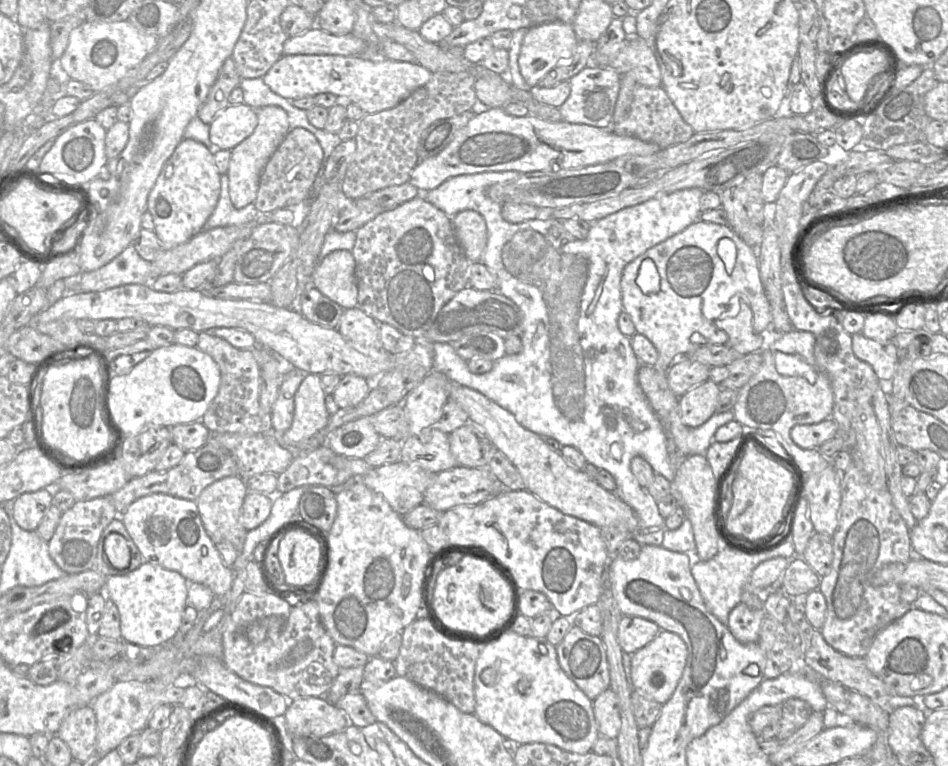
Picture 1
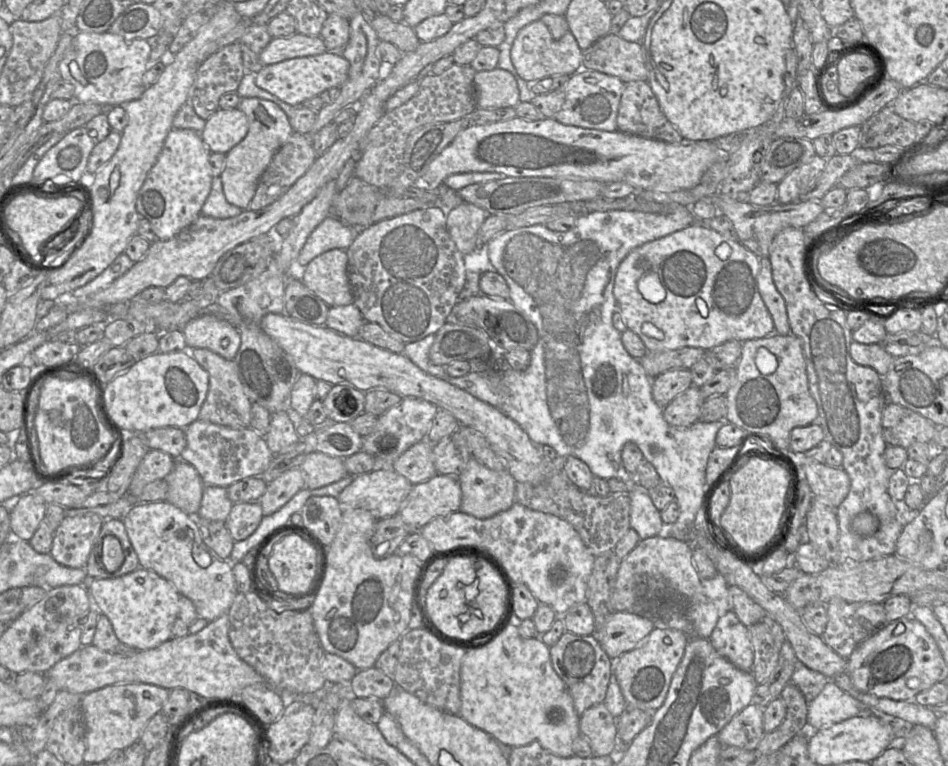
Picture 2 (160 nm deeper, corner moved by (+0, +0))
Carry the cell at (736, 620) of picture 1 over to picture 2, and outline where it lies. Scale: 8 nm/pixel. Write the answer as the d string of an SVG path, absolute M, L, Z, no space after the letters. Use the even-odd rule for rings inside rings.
M732 610L719 618L709 641L721 657L742 671L752 672L754 652L748 628Z

